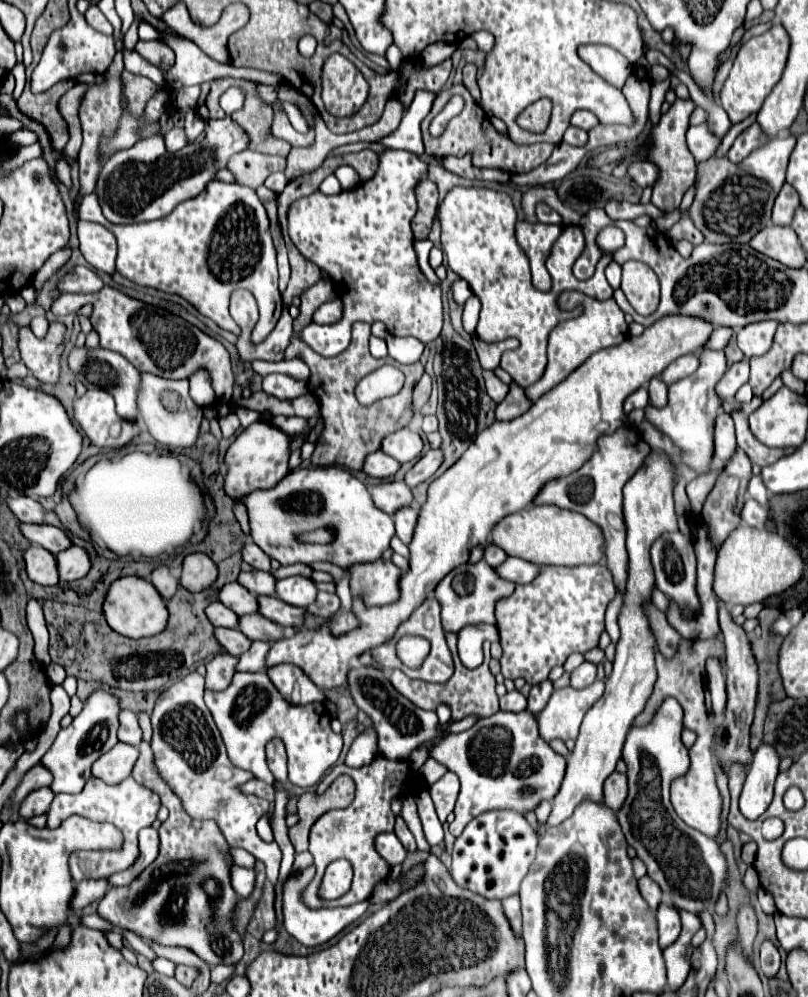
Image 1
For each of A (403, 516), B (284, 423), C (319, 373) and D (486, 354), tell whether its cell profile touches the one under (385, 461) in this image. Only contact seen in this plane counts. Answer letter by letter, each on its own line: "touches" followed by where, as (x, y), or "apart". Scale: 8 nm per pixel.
A: apart
B: apart
C: touches (368, 456)
D: apart

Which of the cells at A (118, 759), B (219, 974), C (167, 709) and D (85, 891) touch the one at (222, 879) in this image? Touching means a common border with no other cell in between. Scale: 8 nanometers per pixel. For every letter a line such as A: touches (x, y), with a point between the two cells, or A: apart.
A: touches (135, 761)
B: touches (223, 964)
C: touches (181, 801)
D: touches (105, 894)

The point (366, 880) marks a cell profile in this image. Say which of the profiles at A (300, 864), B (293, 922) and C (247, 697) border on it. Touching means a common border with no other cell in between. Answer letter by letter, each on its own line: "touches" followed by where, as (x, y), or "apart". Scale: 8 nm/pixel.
A: touches (311, 856)
B: touches (324, 907)
C: touches (325, 773)

